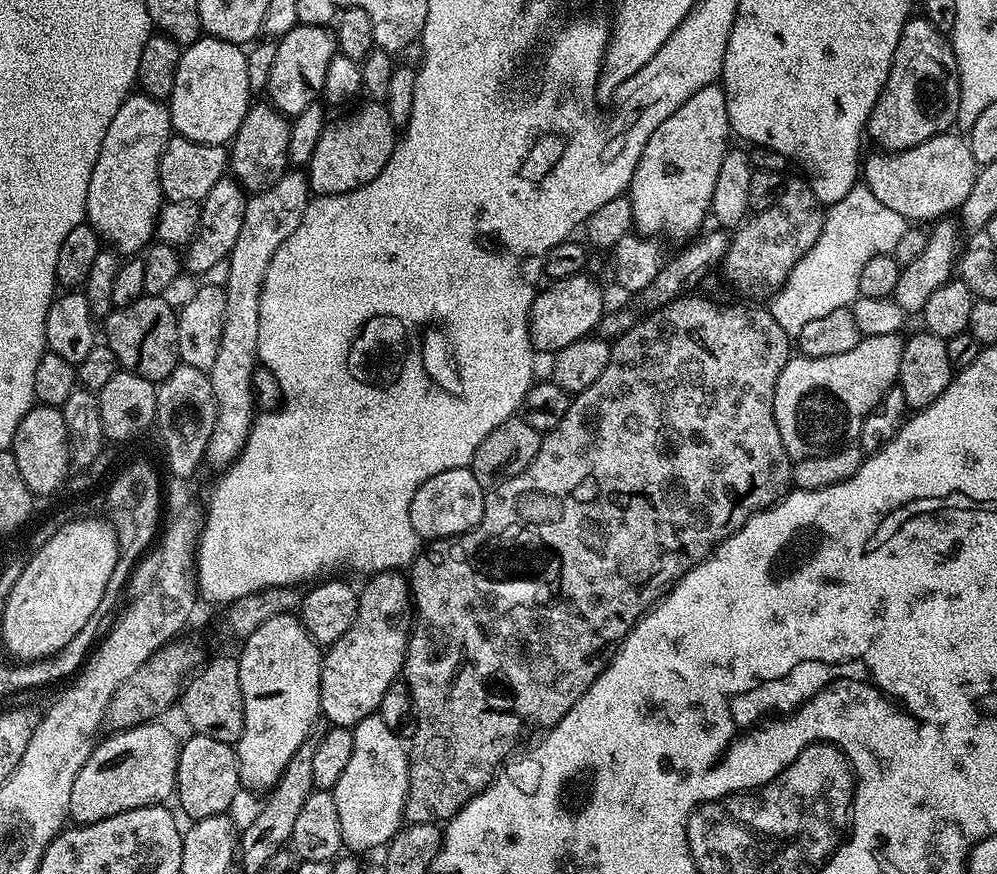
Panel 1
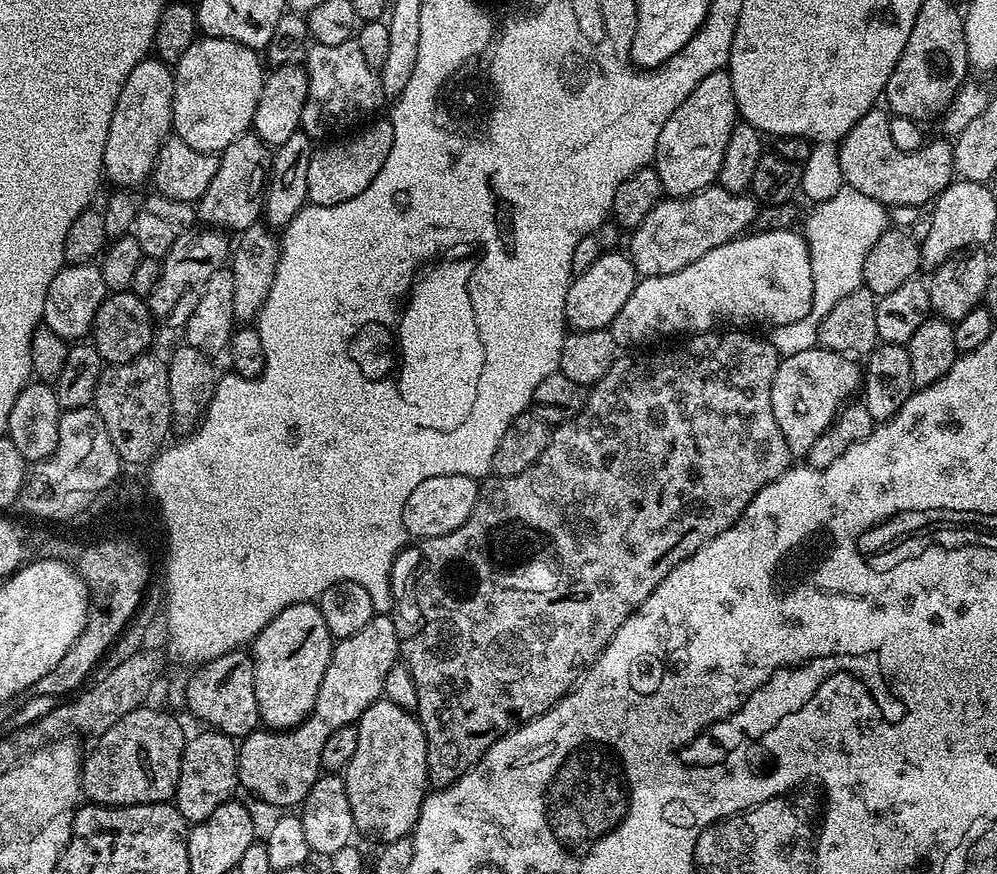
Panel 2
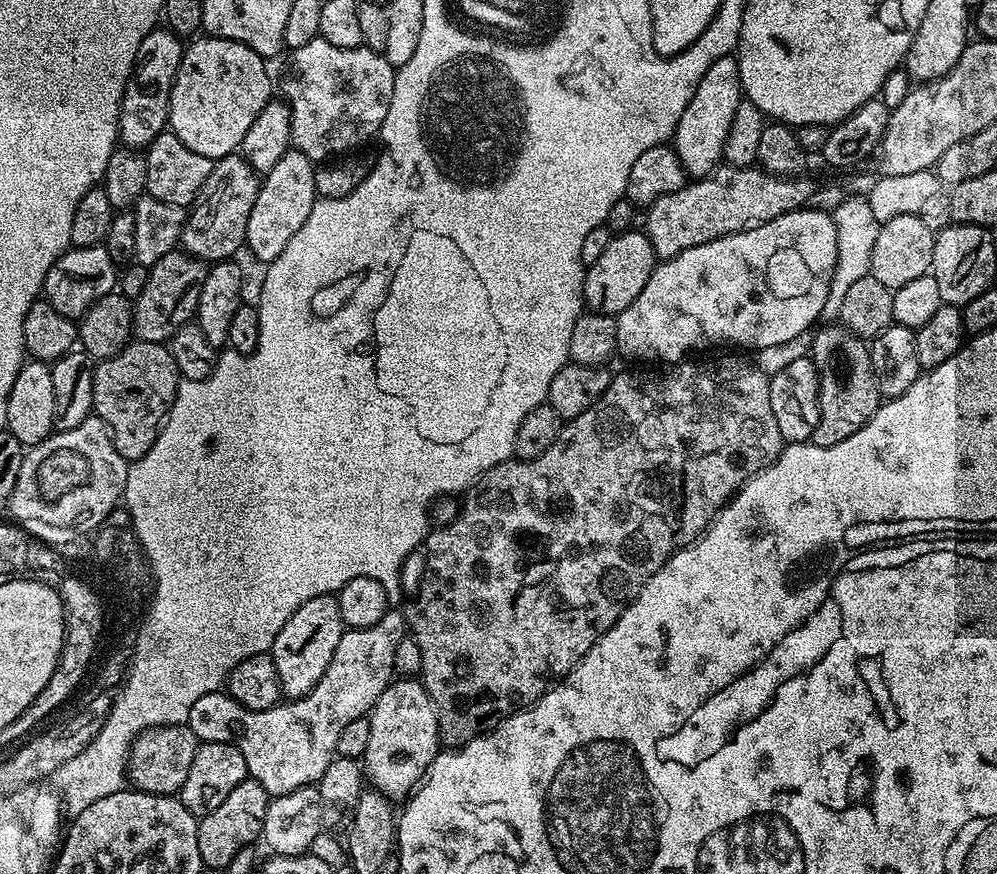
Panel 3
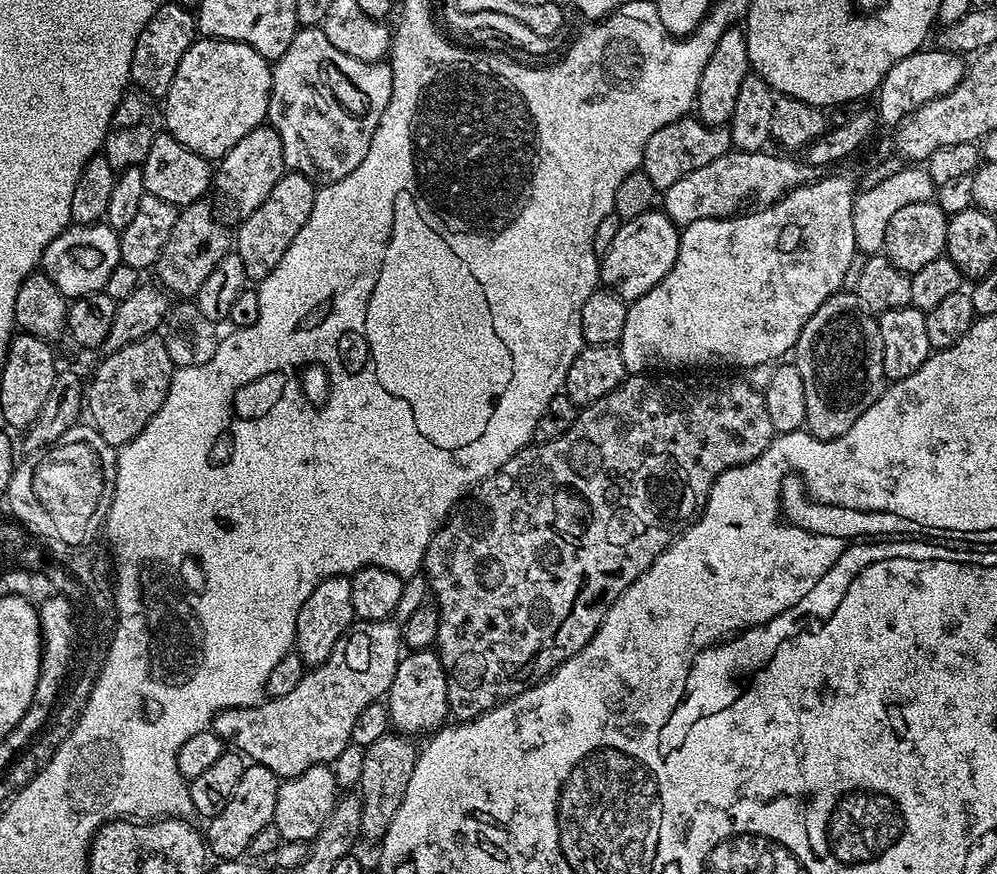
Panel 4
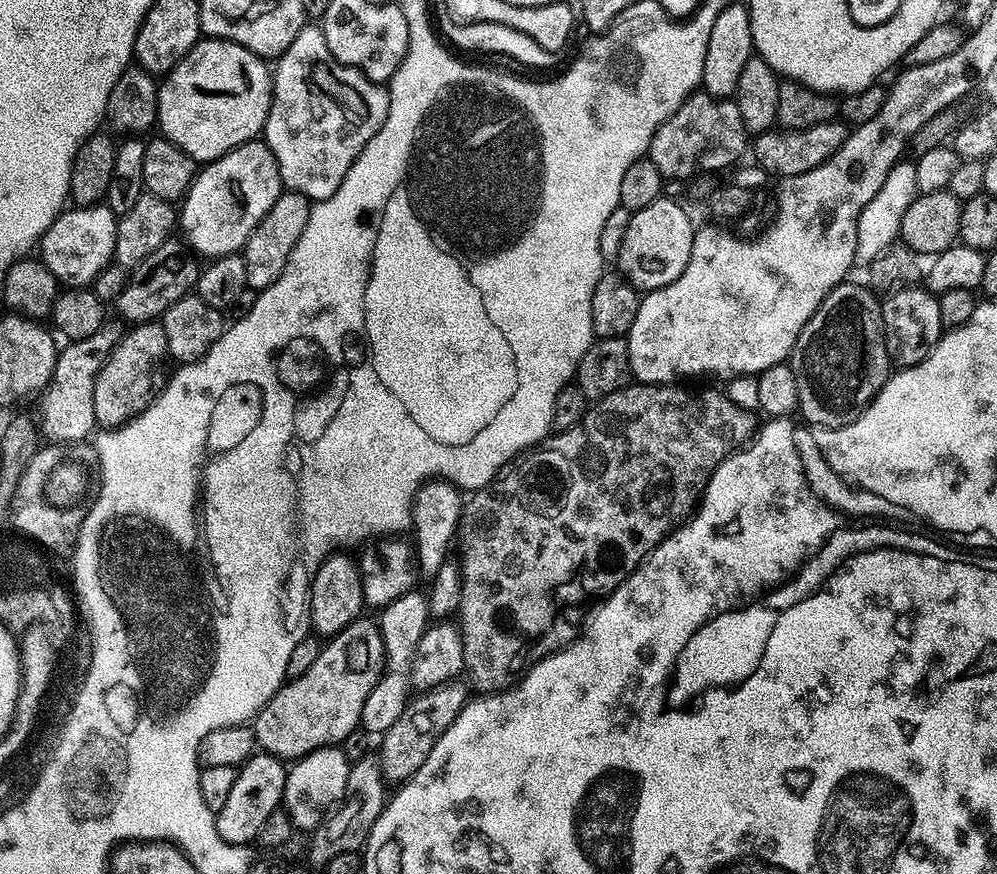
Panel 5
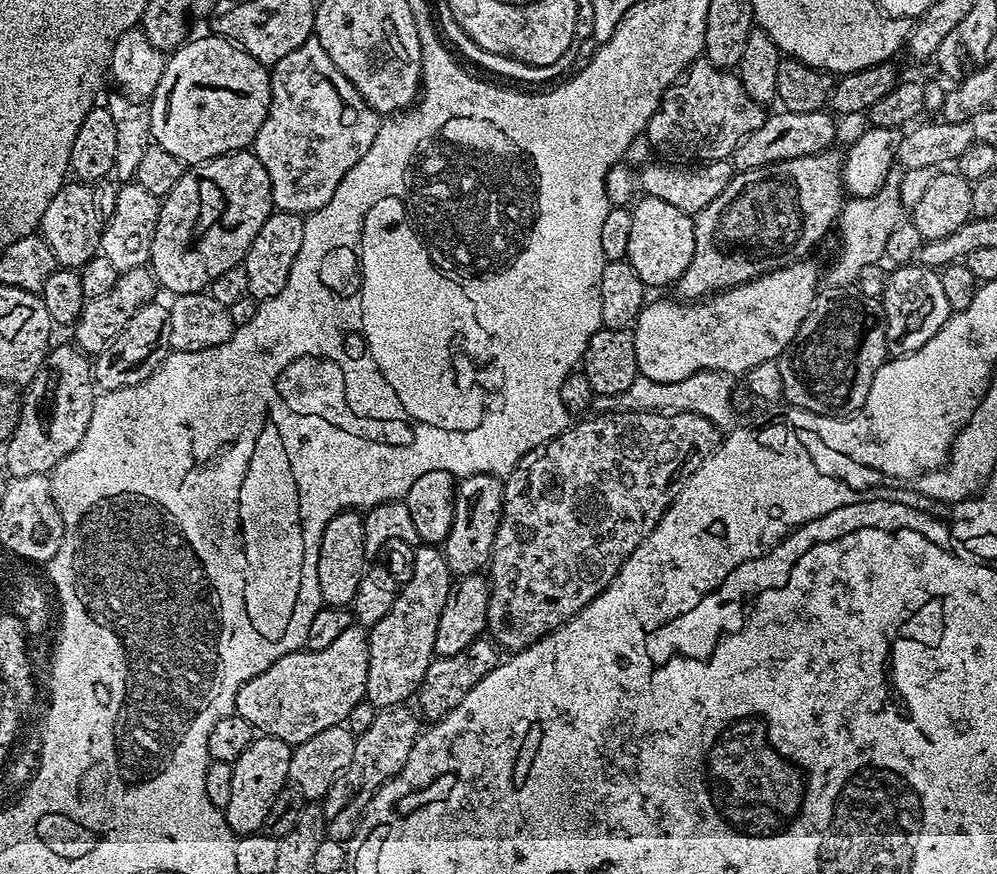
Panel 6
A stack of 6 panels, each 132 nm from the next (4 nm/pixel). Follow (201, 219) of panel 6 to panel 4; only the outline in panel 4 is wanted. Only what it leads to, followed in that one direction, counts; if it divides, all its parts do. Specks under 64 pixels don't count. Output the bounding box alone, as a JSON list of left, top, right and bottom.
[214,122,285,214]

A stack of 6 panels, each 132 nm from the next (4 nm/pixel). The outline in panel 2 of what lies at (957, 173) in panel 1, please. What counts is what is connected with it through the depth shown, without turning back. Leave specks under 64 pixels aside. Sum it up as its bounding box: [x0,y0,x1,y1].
[836,115,956,208]

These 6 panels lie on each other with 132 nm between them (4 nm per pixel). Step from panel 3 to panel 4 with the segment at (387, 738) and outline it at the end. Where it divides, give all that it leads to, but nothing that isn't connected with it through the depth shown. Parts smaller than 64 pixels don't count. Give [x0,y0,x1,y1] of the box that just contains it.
[386,651,449,734]

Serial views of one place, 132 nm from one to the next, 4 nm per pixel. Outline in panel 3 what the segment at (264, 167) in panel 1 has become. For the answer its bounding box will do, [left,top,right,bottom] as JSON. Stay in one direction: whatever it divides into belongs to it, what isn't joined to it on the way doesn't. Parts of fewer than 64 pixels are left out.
[183,154,261,262]

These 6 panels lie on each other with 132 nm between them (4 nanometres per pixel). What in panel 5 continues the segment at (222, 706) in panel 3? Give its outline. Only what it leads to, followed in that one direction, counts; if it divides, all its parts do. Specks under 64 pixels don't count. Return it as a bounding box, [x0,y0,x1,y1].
[254,618,385,762]

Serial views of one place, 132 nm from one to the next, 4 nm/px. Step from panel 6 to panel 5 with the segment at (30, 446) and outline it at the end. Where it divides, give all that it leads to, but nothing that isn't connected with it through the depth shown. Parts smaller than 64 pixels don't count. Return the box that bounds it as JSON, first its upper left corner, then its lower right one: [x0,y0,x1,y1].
[38,322,122,446]

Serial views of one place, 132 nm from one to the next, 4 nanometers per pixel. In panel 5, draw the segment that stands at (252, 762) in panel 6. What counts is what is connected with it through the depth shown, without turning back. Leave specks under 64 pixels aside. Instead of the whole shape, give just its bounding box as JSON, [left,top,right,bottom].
[215,750,287,845]

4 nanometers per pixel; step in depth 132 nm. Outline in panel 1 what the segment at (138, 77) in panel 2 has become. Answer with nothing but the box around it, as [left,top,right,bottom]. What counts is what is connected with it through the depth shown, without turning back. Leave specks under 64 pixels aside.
[86,94,174,258]

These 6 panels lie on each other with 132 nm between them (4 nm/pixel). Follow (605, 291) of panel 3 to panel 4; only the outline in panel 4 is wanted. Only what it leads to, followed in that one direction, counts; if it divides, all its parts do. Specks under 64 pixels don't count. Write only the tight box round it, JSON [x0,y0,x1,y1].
[599,210,681,301]

